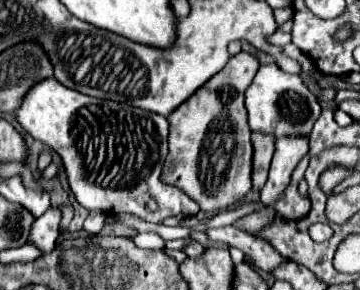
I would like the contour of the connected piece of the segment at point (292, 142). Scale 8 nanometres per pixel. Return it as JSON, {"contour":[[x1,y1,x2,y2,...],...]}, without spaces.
{"contour":[[293,136,277,138,275,154,271,160,271,170,269,170,269,180,261,188,261,196,259,196,259,202,263,206,275,204,283,196,285,188,291,182,291,174,295,166,307,154,307,150,309,150,307,138,301,138,301,136,299,138,293,138]]}

